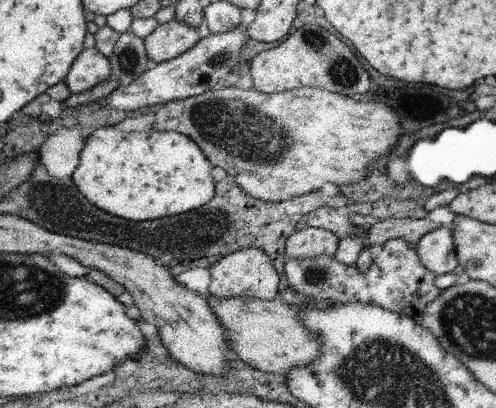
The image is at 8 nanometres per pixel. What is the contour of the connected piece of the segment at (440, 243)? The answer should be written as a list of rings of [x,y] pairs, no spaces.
[[[439,226],[437,230],[421,236],[415,250],[421,264],[427,270],[431,270],[435,276],[459,272],[459,262],[455,256],[451,230]]]

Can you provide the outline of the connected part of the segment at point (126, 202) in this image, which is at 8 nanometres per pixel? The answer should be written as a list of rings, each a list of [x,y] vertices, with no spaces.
[[[113,128],[95,130],[79,152],[79,166],[71,174],[77,190],[97,208],[111,216],[119,216],[131,222],[147,222],[159,218],[179,216],[205,206],[215,194],[215,182],[211,176],[213,164],[207,160],[203,150],[179,132],[129,132],[117,134]]]

